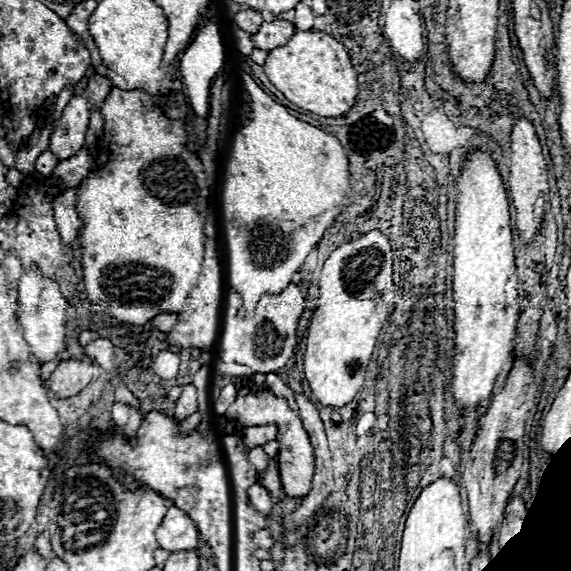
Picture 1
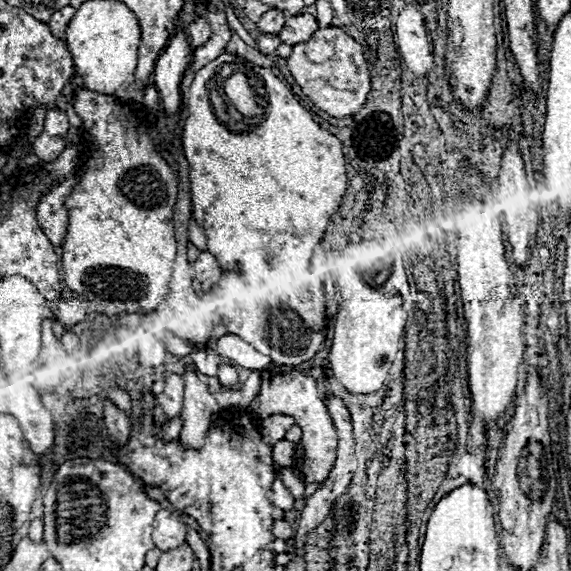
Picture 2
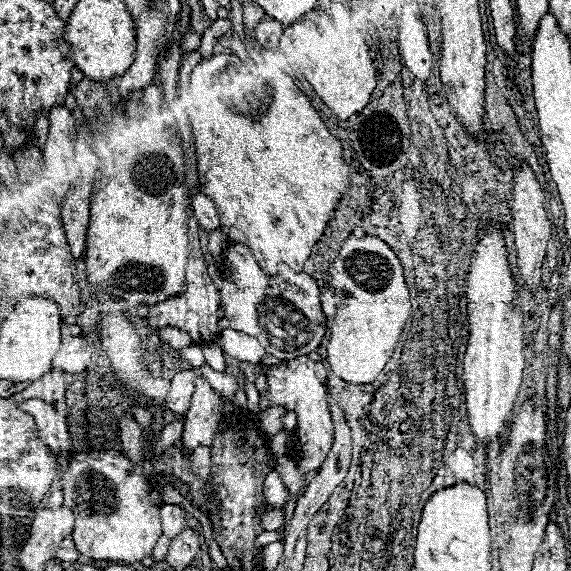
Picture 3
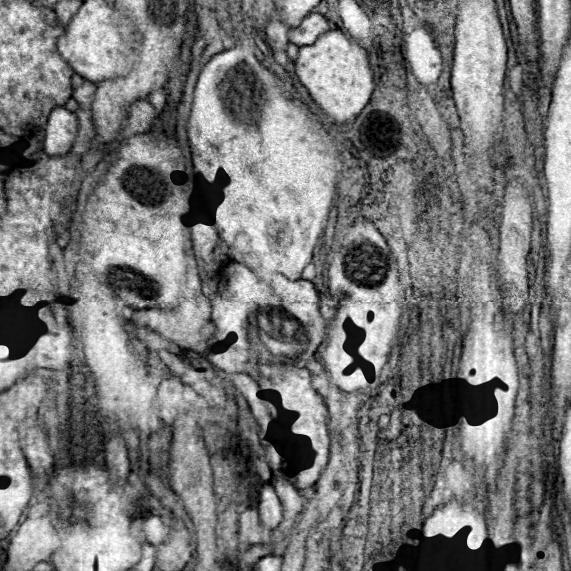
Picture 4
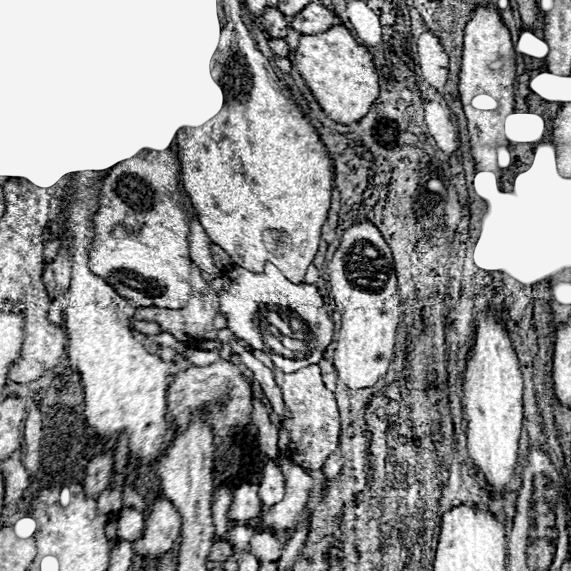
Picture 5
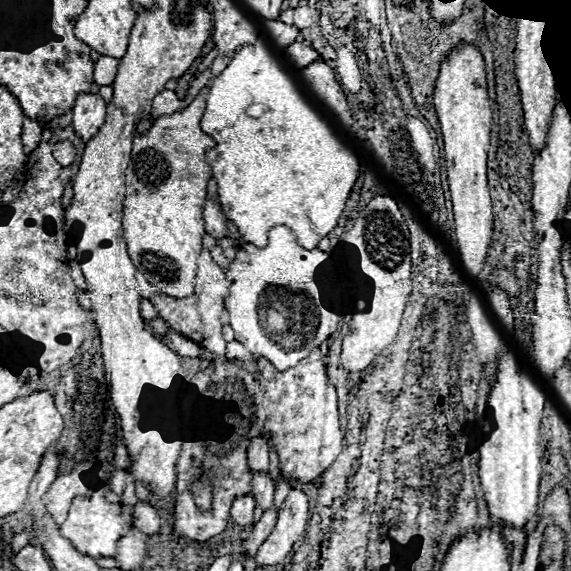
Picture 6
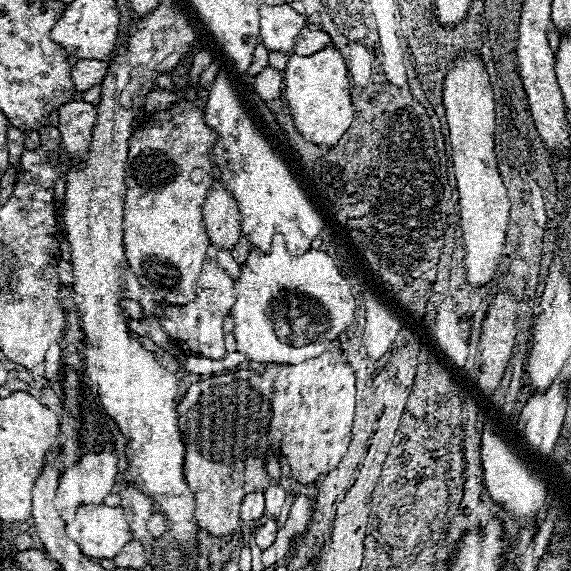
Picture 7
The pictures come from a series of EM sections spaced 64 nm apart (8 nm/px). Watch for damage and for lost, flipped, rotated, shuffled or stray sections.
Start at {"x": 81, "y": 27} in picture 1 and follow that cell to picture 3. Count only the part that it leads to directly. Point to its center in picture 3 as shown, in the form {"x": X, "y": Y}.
{"x": 68, "y": 2}

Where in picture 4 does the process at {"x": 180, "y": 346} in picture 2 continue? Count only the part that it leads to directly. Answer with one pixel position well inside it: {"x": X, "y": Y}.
{"x": 151, "y": 339}

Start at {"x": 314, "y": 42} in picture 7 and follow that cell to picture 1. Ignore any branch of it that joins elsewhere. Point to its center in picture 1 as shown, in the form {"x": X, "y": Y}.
{"x": 272, "y": 34}

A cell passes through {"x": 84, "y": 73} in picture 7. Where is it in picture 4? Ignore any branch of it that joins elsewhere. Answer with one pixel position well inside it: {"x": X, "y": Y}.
{"x": 85, "y": 96}

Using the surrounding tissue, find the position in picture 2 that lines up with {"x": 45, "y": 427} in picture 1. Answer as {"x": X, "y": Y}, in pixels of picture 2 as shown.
{"x": 33, "y": 419}

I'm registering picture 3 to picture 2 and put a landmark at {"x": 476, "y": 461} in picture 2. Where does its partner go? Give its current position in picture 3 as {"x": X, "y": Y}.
{"x": 473, "y": 455}

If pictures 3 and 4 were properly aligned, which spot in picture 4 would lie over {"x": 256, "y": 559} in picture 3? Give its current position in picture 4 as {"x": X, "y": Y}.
{"x": 252, "y": 570}

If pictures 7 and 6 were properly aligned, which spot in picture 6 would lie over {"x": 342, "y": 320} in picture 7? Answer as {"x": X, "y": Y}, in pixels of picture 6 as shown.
{"x": 327, "y": 327}

